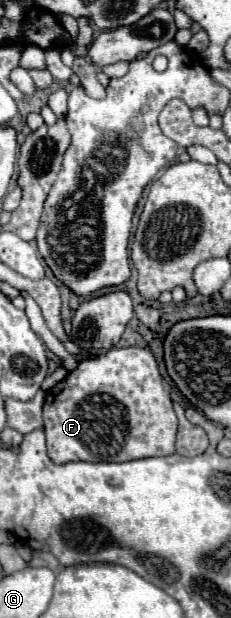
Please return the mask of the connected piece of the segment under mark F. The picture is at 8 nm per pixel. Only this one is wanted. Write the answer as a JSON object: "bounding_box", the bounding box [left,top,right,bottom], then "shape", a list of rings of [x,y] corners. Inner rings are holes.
{"bounding_box":[44,346,179,464],"shape":[[[140,346],[112,348],[112,350],[104,352],[104,354],[98,354],[96,358],[88,358],[88,360],[78,362],[76,370],[72,370],[60,384],[56,384],[54,390],[46,392],[46,402],[44,402],[44,432],[46,432],[48,456],[56,464],[64,464],[64,462],[74,462],[74,460],[86,460],[86,462],[126,462],[126,460],[136,460],[136,458],[174,454],[174,440],[177,438],[179,420],[176,418],[170,394],[171,385],[160,376],[158,364],[154,360],[154,354],[148,348],[140,348]]]}

